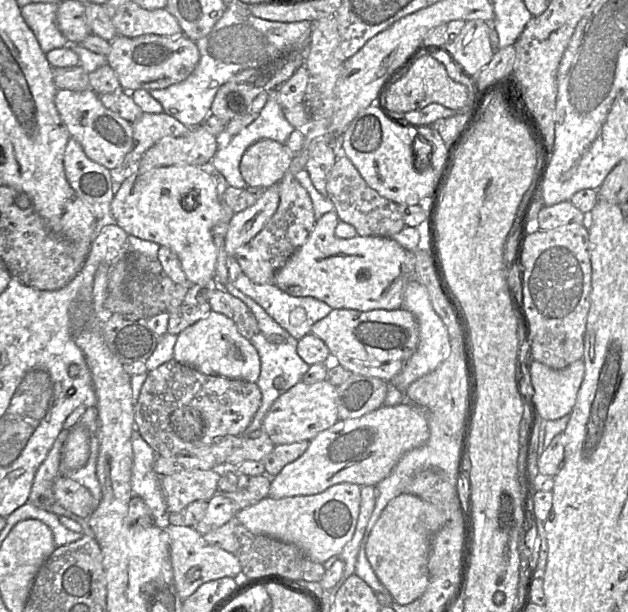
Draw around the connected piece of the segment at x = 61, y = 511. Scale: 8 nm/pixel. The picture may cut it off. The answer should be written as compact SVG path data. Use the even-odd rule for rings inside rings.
M62 429L55 439L46 459L36 471L28 502L37 508L55 513L57 516L66 516L78 522L83 528L83 535L94 537L93 531L86 518L82 518L58 505L54 498L53 485L60 476L59 463L64 437L70 430Z

